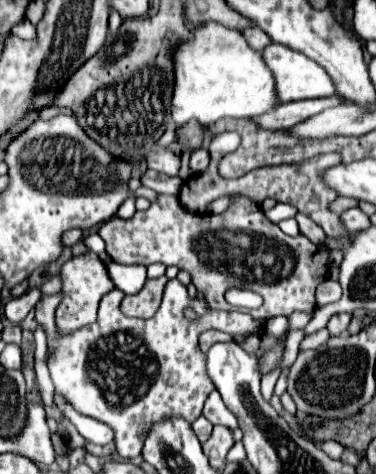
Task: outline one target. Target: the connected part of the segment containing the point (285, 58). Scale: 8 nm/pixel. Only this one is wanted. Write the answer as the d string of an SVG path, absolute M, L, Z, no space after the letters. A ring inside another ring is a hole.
M268 44L262 50L264 62L268 64L268 70L276 78L276 96L280 96L280 102L294 102L294 100L306 100L306 98L322 98L336 94L334 82L326 74L324 68L320 68L314 60L304 56L302 52L296 52L292 48L286 48L284 44Z

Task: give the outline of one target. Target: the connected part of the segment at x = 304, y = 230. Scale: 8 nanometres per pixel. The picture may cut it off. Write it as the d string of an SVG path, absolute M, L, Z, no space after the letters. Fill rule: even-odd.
M298 214L298 216L296 216L296 222L298 222L298 226L300 226L300 234L302 234L302 236L306 236L308 240L312 240L314 244L324 244L326 234L324 234L324 230L322 230L314 220L310 220L310 218L304 216L304 214Z

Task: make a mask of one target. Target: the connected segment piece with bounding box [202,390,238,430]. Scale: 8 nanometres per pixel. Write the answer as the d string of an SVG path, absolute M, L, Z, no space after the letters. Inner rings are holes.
M214 390L214 392L210 392L210 396L208 396L208 400L206 400L206 404L204 404L204 412L202 412L212 424L224 424L224 426L228 426L230 430L234 430L236 426L238 426L238 420L236 420L236 416L232 416L232 412L228 412L228 408L226 408L226 404L222 402L222 398L220 398L220 394Z

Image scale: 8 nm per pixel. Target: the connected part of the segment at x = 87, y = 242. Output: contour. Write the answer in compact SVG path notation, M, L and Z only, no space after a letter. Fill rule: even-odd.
M88 234L82 242L84 242L84 246L86 246L90 252L96 252L96 254L102 254L102 252L104 252L104 240L102 240L98 234Z

